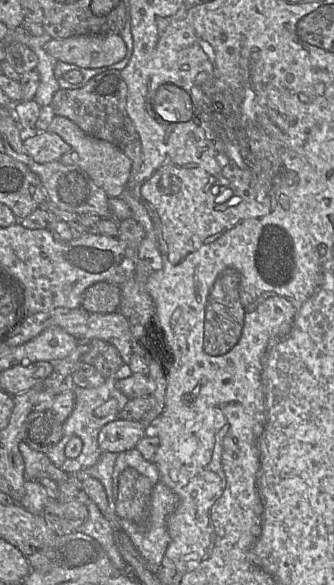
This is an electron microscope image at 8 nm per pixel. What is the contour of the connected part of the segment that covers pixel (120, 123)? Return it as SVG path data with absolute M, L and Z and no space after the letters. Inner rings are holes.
M104 71L79 89L59 89L53 96L51 106L56 115L70 119L88 135L108 141L121 149L131 160L131 177L138 174L142 164L142 144L127 113L127 84L121 71Z

